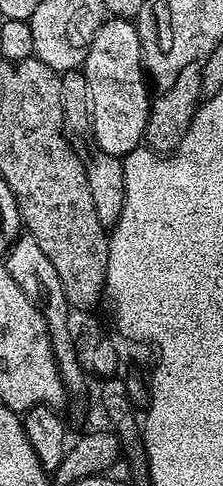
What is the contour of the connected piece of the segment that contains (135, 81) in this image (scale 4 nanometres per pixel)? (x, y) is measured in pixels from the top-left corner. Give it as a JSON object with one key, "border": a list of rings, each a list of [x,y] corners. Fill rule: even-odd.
{"border":[[[116,17],[106,18],[97,31],[95,41],[91,41],[83,70],[89,94],[89,116],[93,122],[93,142],[103,149],[103,153],[118,157],[142,146],[149,120],[151,91],[143,70],[136,22]]]}

